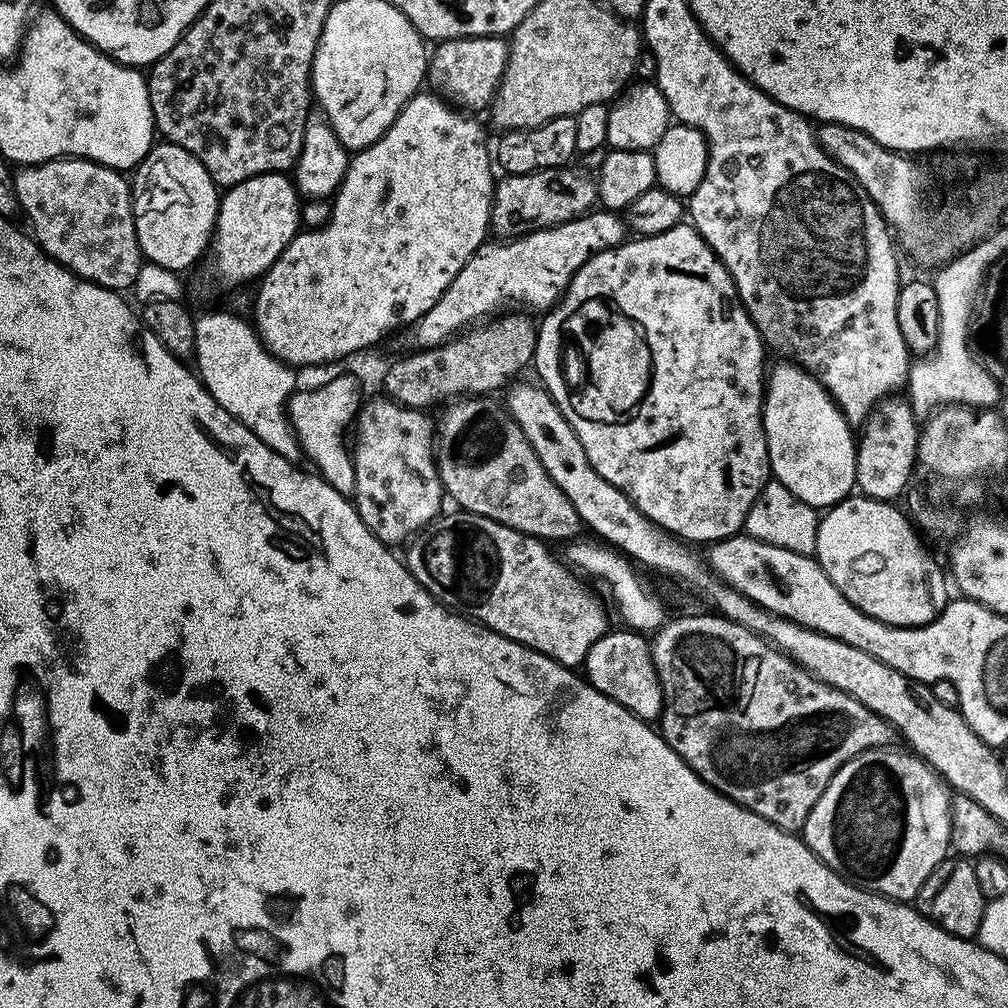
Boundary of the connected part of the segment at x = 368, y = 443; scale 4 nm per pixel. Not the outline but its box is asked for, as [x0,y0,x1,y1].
[354,399,446,546]

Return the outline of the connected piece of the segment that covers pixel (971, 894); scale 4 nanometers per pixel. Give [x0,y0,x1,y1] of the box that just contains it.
[914,858,986,940]

